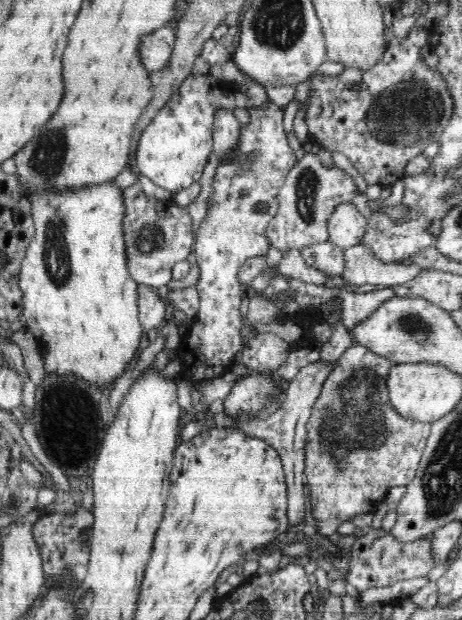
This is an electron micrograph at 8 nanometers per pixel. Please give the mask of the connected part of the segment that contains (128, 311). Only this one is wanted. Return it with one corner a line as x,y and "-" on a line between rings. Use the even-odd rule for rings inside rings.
113,180
99,186
75,188
71,192
35,192
31,194
29,202
35,235
26,251
19,275
23,324
39,343
43,343
46,374
73,374
97,388
109,388
125,370
134,365
144,332
137,302
139,286
127,269
122,191

